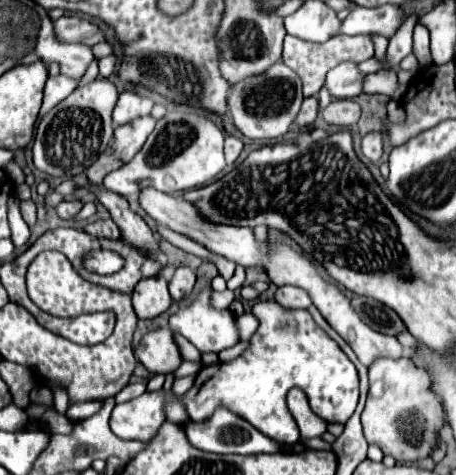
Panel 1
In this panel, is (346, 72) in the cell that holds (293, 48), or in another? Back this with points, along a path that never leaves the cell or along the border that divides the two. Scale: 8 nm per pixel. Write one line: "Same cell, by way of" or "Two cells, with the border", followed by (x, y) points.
Two cells, with the border (324, 86), (324, 84), (326, 83), (327, 73), (331, 69), (334, 69), (337, 65), (339, 65), (339, 63), (357, 62), (358, 64)

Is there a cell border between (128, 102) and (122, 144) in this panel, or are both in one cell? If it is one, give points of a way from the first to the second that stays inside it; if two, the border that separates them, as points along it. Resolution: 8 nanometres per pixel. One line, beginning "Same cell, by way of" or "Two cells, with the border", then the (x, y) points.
Two cells, with the border (115, 127), (127, 125), (128, 122), (133, 122), (136, 118), (146, 117), (149, 115)

